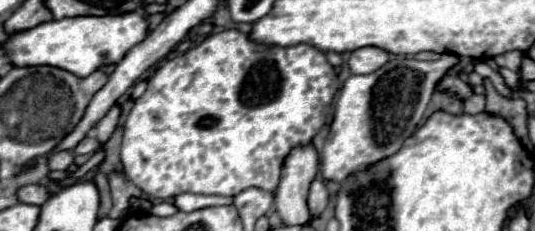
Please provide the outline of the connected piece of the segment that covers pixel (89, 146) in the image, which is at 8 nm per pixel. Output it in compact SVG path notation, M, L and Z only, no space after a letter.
M85 138L77 148L75 148L75 152L77 154L93 154L95 150L99 150L101 148L101 142L97 140L97 138Z

